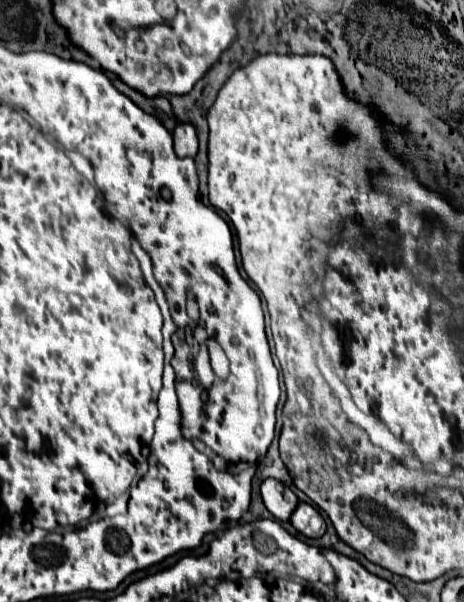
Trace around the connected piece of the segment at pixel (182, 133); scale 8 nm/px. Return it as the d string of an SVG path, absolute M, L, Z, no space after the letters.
M177 124L173 130L173 142L175 142L175 154L179 158L195 156L197 154L197 132L193 124Z

